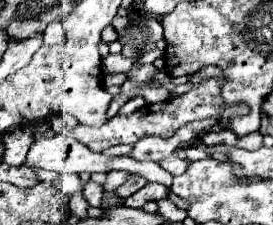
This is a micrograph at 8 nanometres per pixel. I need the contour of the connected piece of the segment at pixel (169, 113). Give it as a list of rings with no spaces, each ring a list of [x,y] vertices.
[[[207,79],[207,83],[201,83],[199,87],[191,89],[189,93],[185,93],[181,97],[175,97],[175,99],[169,99],[169,101],[163,101],[163,103],[155,103],[155,105],[145,105],[143,109],[139,109],[131,115],[115,115],[113,119],[109,119],[101,127],[77,125],[75,131],[73,131],[73,137],[77,141],[81,141],[83,145],[87,145],[89,149],[93,149],[93,151],[103,151],[103,149],[113,147],[113,145],[135,145],[139,139],[149,137],[153,133],[159,133],[163,137],[171,137],[181,125],[187,125],[187,123],[197,121],[197,119],[213,117],[221,109],[227,109],[225,115],[231,115],[232,110],[233,118],[247,115],[250,112],[250,107],[244,103],[225,105],[223,97],[221,97],[221,87],[223,87],[223,81]]]

